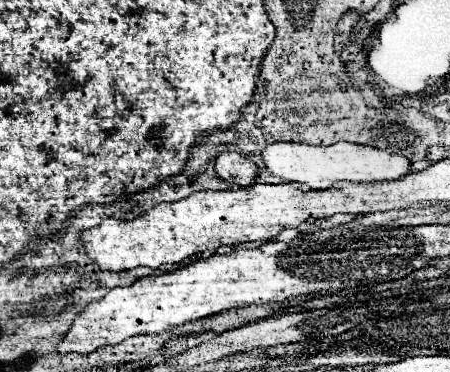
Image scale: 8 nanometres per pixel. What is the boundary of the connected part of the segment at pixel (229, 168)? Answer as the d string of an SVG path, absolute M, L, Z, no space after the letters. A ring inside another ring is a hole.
M223 151L215 159L215 171L227 183L233 183L239 187L249 187L255 181L257 165L235 151Z

